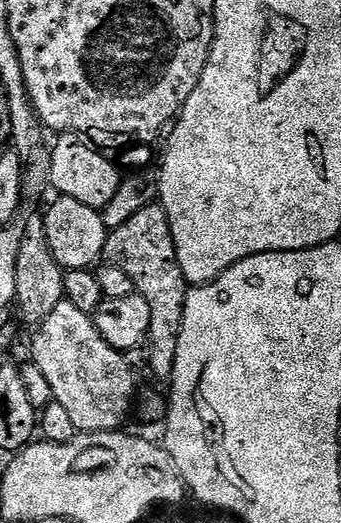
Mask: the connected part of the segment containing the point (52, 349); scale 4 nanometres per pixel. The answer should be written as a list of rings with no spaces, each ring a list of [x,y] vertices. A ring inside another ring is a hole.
[[[62,300],[55,311],[37,328],[32,341],[33,364],[36,364],[46,376],[53,391],[54,400],[67,408],[77,432],[103,433],[119,430],[131,407],[136,391],[135,370],[125,359],[125,354],[118,350],[102,335],[94,323],[91,314],[79,311],[68,300]]]

